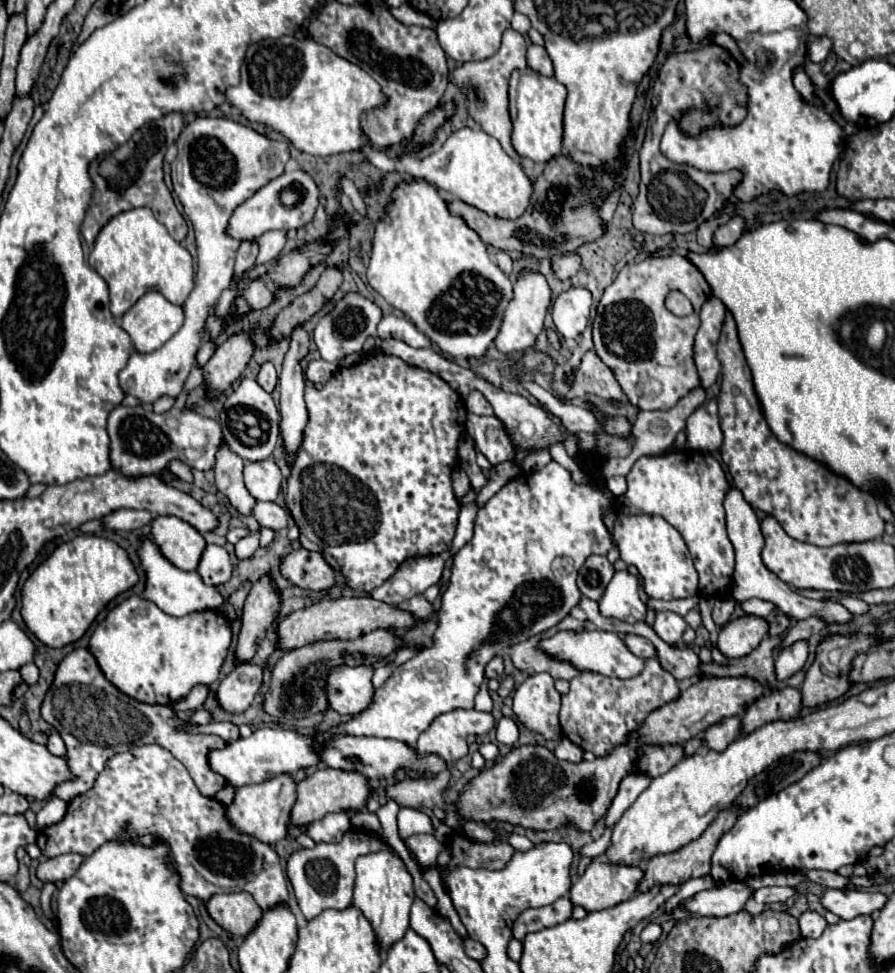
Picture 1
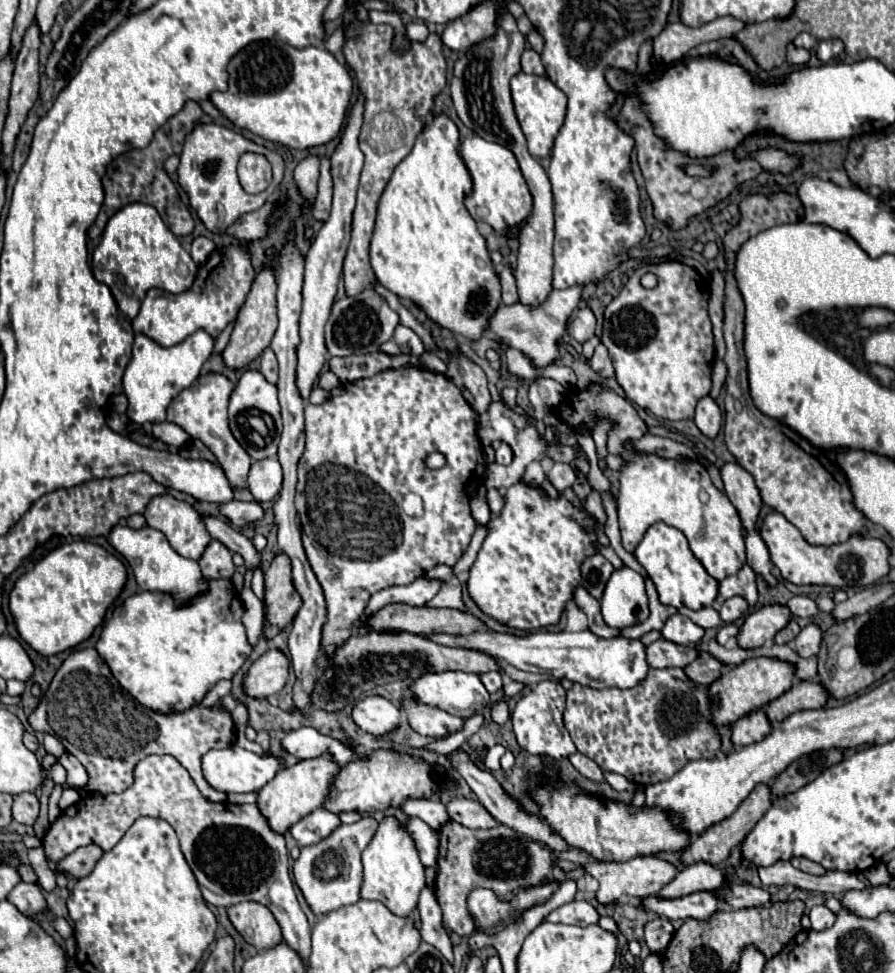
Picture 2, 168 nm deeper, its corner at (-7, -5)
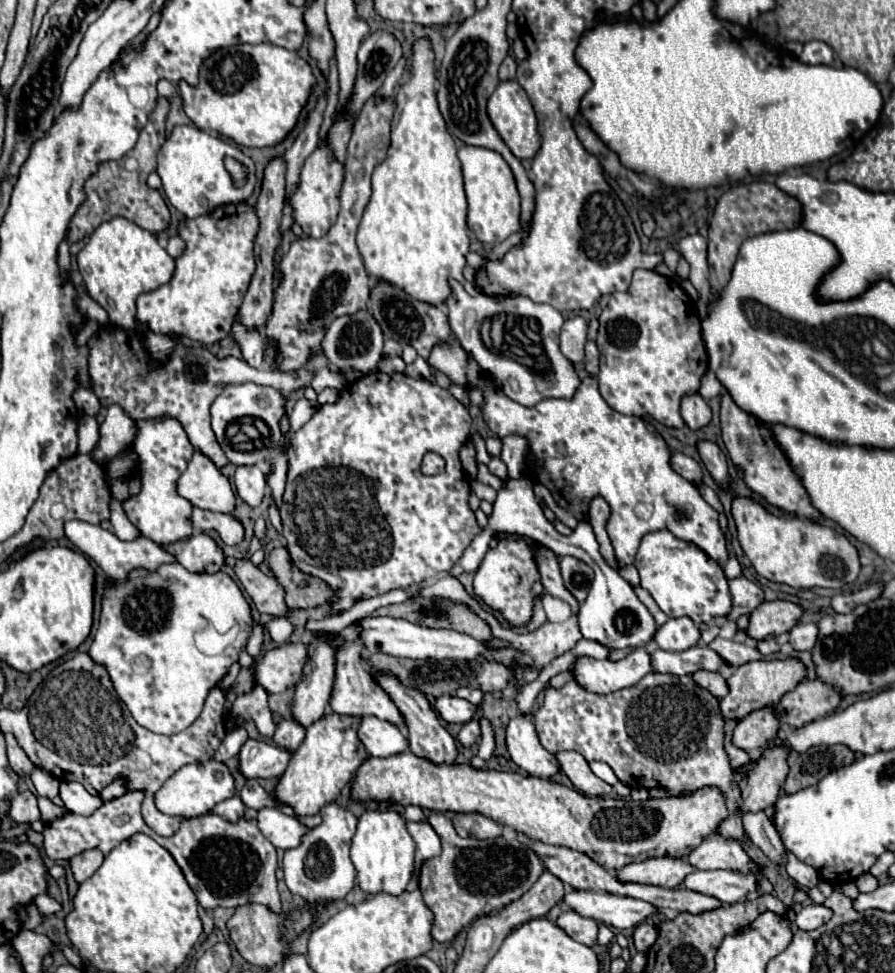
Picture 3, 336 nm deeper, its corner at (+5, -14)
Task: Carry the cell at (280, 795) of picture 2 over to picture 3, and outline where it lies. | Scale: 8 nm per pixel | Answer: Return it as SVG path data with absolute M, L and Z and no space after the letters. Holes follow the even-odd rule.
M338 713L326 715L312 723L306 729L304 743L298 747L298 751L294 751L288 769L278 779L272 797L282 805L292 807L294 813L300 817L316 815L326 803L336 801L340 791L350 783L358 765L366 759L366 749L360 743L356 729L358 729L356 717Z

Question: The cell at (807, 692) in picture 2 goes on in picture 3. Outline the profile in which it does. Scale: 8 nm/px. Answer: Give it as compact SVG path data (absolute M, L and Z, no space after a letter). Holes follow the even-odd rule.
M804 679L796 689L788 691L778 705L774 705L774 715L782 725L800 727L832 713L840 699L842 695L834 687L824 685L820 679Z

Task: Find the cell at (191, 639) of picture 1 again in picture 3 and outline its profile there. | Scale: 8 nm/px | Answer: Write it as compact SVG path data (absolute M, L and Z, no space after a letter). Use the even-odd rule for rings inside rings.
M168 563L162 565L156 573L132 571L126 583L110 583L102 599L102 615L88 655L94 659L94 663L106 667L118 697L126 703L132 717L142 727L154 733L174 735L192 725L194 719L200 715L208 691L226 675L230 665L238 661L240 647L246 645L250 631L250 605L246 603L238 585L226 573L218 571L214 575L198 575L186 571L180 563ZM194 617L204 619L220 633L226 633L228 629L238 625L240 631L236 641L230 647L226 647L220 655L204 655L194 641Z

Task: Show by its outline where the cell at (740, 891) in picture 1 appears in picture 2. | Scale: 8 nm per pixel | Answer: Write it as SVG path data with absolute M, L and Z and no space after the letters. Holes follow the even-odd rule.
M694 892L680 898L646 896L646 898L640 898L640 906L644 910L650 910L658 916L666 916L670 920L678 920L678 918L680 920L686 920L686 918L706 920L710 918L710 914L718 910L720 902L710 892Z

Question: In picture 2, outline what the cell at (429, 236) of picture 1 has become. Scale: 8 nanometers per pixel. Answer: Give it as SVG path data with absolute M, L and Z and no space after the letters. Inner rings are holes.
M444 112L428 116L412 152L394 168L394 174L378 200L378 216L370 242L370 262L384 288L420 306L426 316L444 330L468 340L478 340L486 330L490 314L500 306L500 282L486 240L464 206L470 192L472 178L460 156L460 134L456 124Z

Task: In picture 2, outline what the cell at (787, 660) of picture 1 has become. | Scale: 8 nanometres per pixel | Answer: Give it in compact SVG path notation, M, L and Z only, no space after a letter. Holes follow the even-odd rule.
M808 624L800 630L800 634L796 636L796 650L798 654L802 654L802 658L810 658L818 654L820 648L820 640L822 640L822 630L818 624Z

